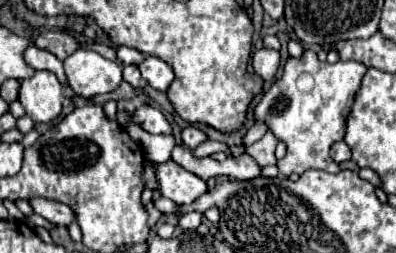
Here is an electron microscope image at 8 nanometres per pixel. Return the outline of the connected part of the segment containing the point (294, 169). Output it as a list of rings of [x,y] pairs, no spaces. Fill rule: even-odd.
[[[304,49],[302,57],[288,57],[284,65],[284,73],[280,79],[274,81],[274,85],[264,93],[260,103],[254,107],[254,119],[264,121],[268,129],[274,133],[274,137],[287,147],[287,170],[281,171],[286,177],[292,173],[304,173],[306,169],[322,169],[328,173],[338,173],[340,165],[334,163],[328,155],[330,145],[336,141],[342,141],[346,135],[346,117],[352,111],[356,91],[360,87],[360,81],[366,73],[366,67],[356,61],[320,61],[312,49]]]

